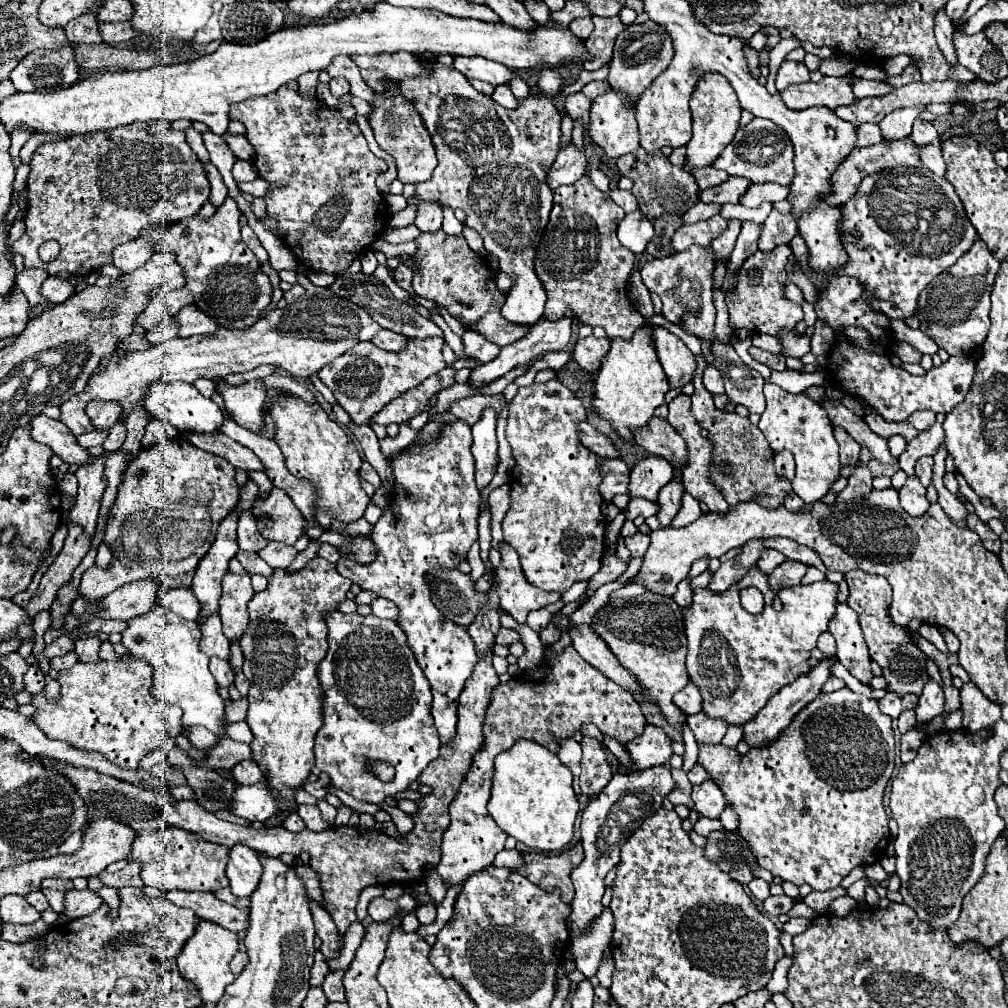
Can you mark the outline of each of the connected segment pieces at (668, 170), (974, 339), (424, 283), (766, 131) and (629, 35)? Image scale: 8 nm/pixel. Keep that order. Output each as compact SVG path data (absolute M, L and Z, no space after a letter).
M644 149L632 151L624 157L620 157L616 161L616 167L618 167L620 175L630 177L634 181L632 195L636 197L640 211L648 217L648 221L656 229L652 241L646 247L646 253L650 253L656 259L672 255L674 253L674 249L670 245L672 233L676 233L676 229L682 227L680 217L684 215L684 209L688 209L688 205L694 205L698 201L698 193L700 193L692 173L684 171L682 167L674 167L664 155L648 155L648 153L644 153Z
M976 239L972 249L960 257L952 269L934 277L932 283L920 293L916 317L920 319L920 331L924 331L934 343L948 351L948 355L970 355L980 347L990 329L990 291L1000 269L1000 261L988 253L982 239Z
M442 229L436 231L436 233L422 233L418 237L418 251L416 255L412 257L416 261L416 265L420 265L414 273L414 279L412 279L412 287L418 295L426 297L426 299L432 299L436 301L438 305L446 307L448 313L452 313L454 317L460 317L464 323L474 323L478 321L484 313L488 311L500 311L502 305L504 305L504 299L506 299L506 293L500 291L496 287L496 275L494 271L490 269L490 265L484 265L484 257L476 255L464 237L448 237Z
M752 119L746 127L740 127L734 135L732 143L720 153L718 161L712 163L712 167L726 171L728 175L744 177L752 183L766 183L774 181L780 185L790 185L794 177L794 165L792 165L792 143L784 131L774 125L768 119Z
M646 21L644 25L630 25L626 27L614 45L614 57L610 61L610 77L608 83L614 91L622 91L630 95L630 99L636 103L640 93L650 87L650 83L668 67L672 61L674 45L672 37L668 37L668 31L654 21Z

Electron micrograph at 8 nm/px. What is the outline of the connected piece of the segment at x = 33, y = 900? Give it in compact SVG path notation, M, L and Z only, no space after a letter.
M34 891L34 893L28 893L28 895L26 895L26 901L28 901L28 903L30 903L34 909L38 909L38 913L44 913L44 911L50 907L42 891Z

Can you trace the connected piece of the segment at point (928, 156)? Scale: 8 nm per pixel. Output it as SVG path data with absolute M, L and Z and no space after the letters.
M938 143L922 145L922 147L920 147L920 159L922 159L922 165L928 167L932 173L936 173L938 177L944 177L946 165L944 165L942 151L940 151L940 145L938 145Z

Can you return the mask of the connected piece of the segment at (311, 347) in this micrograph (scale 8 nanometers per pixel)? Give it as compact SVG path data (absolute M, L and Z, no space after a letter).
M308 283L306 293L300 299L288 303L284 309L268 311L266 317L262 317L254 327L246 331L228 331L218 327L210 335L172 339L146 351L112 357L102 371L96 371L90 377L82 393L60 405L60 421L76 437L92 431L92 423L86 415L86 405L93 396L107 396L107 400L117 401L127 418L144 396L148 385L158 379L194 383L196 379L216 379L230 373L252 371L260 365L276 365L294 377L310 377L356 343L370 341L378 331L380 325L370 315L364 315L362 307L334 295L330 289L314 287Z

